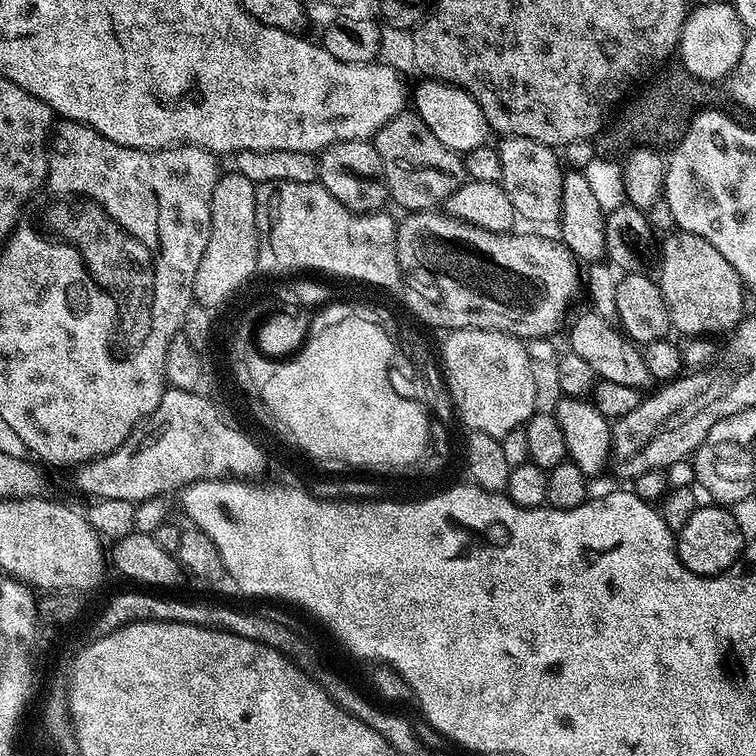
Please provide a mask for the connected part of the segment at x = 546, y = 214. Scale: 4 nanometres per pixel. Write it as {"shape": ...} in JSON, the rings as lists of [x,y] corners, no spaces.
{"shape":[[[521,136],[503,137],[496,146],[502,165],[500,183],[506,190],[519,219],[536,224],[557,223],[560,216],[563,167],[559,155],[551,145],[534,142]]]}

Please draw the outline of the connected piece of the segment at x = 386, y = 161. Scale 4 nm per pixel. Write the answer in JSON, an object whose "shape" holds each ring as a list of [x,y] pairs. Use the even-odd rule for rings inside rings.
{"shape":[[[405,110],[390,118],[390,122],[386,122],[376,132],[374,145],[378,158],[381,159],[383,179],[387,185],[391,203],[394,202],[398,207],[404,208],[405,213],[426,212],[443,205],[444,200],[450,198],[450,194],[454,194],[454,190],[458,190],[458,186],[462,186],[465,182],[463,155],[442,146],[442,142],[438,142],[434,134],[430,134],[430,126],[422,122],[422,118],[415,110]]]}

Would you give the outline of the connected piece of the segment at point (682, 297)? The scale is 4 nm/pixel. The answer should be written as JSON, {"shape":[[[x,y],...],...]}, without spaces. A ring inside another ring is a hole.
{"shape":[[[672,230],[667,233],[664,245],[659,245],[658,260],[660,256],[660,276],[658,283],[660,293],[668,307],[668,319],[671,327],[676,328],[688,338],[704,338],[708,332],[724,332],[736,327],[745,315],[744,292],[746,285],[740,276],[706,242],[706,238],[698,238],[689,232]]]}

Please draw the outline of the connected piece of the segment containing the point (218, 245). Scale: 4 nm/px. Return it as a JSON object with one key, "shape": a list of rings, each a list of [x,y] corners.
{"shape":[[[235,170],[225,171],[216,179],[214,186],[214,194],[210,198],[210,214],[212,215],[212,229],[210,230],[210,238],[206,242],[206,254],[202,254],[202,262],[198,262],[198,270],[194,274],[194,282],[192,283],[192,295],[194,300],[205,306],[219,306],[224,300],[227,300],[230,294],[236,294],[245,287],[243,285],[251,278],[252,275],[257,275],[258,269],[258,246],[260,245],[260,235],[258,234],[258,218],[256,217],[256,184],[250,182],[250,178],[246,178],[246,174],[238,174]]]}

